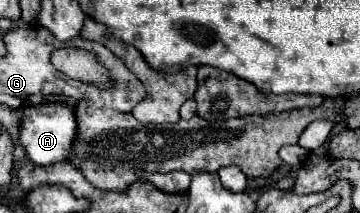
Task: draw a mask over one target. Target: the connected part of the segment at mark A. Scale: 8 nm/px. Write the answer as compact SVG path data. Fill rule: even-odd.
M45 103L45 105L29 105L19 109L21 121L19 121L19 133L17 143L25 149L25 155L35 165L53 165L69 155L71 141L75 137L75 115L73 109L69 109L63 103Z

